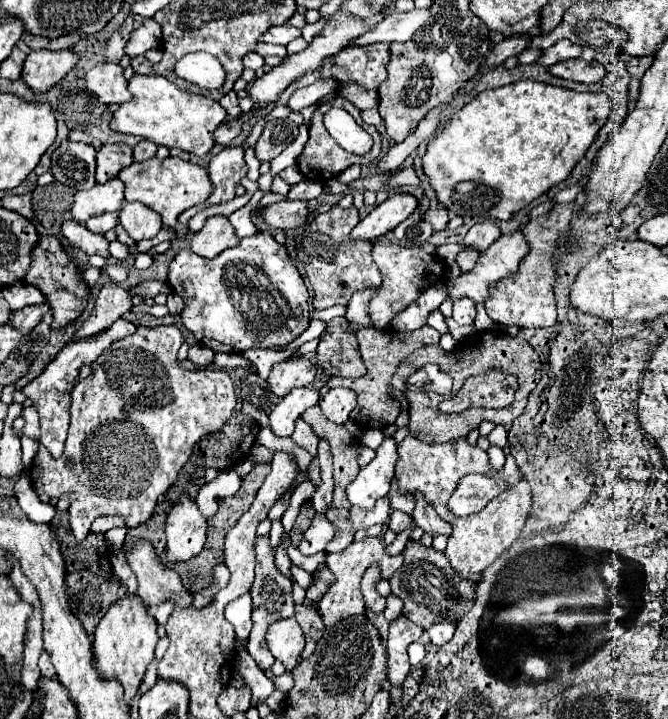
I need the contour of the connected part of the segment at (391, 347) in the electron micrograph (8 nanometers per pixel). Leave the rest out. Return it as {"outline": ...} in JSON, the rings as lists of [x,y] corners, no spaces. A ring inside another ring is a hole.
{"outline":[[[424,325],[416,331],[396,331],[392,327],[386,329],[376,329],[376,327],[368,327],[368,329],[360,329],[356,333],[358,343],[360,343],[360,351],[362,351],[362,361],[368,369],[368,373],[364,377],[358,379],[340,379],[340,377],[332,377],[328,381],[328,387],[350,387],[356,395],[358,395],[358,405],[354,409],[354,417],[352,421],[364,423],[368,427],[386,427],[390,423],[396,421],[396,417],[400,415],[400,401],[390,395],[392,389],[392,375],[396,373],[398,365],[410,357],[416,349],[424,347],[424,343],[438,343],[440,341],[440,333],[434,331],[432,327]]]}

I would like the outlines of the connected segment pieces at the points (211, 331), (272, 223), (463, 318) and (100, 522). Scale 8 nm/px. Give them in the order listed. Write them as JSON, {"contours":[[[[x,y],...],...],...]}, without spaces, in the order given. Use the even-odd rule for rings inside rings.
{"contours":[[[[260,231],[252,237],[240,241],[238,247],[226,249],[214,259],[200,257],[190,249],[182,249],[170,263],[168,285],[172,291],[182,295],[184,311],[180,313],[182,323],[188,331],[194,333],[200,345],[206,345],[222,353],[242,353],[246,349],[274,349],[284,347],[306,331],[308,319],[308,289],[290,261],[286,247],[274,241],[270,231]]],[[[278,201],[260,211],[260,217],[272,229],[294,229],[304,223],[308,215],[306,201]]],[[[462,297],[462,299],[456,299],[454,301],[454,313],[452,317],[456,319],[458,325],[472,325],[474,323],[474,317],[476,317],[476,303]]],[[[100,515],[92,523],[94,533],[106,533],[108,529],[114,529],[114,527],[124,527],[124,519],[120,515]]]]}

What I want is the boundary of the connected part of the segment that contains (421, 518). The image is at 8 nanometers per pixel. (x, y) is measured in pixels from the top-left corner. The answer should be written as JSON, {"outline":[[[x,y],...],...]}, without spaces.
{"outline":[[[414,491],[412,493],[414,499],[416,499],[416,507],[414,507],[414,523],[418,527],[422,527],[426,533],[430,533],[432,537],[438,535],[438,533],[444,533],[444,535],[450,535],[452,533],[452,525],[448,521],[444,521],[436,511],[434,507],[424,499],[424,495],[420,491]]]}

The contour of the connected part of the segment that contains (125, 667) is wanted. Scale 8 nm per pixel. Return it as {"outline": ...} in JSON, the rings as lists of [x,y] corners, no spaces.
{"outline":[[[124,595],[110,605],[106,615],[100,619],[94,631],[94,665],[106,677],[116,677],[124,687],[124,697],[130,703],[144,679],[148,663],[154,659],[154,649],[158,643],[158,623],[148,613],[148,605],[138,595]]]}

